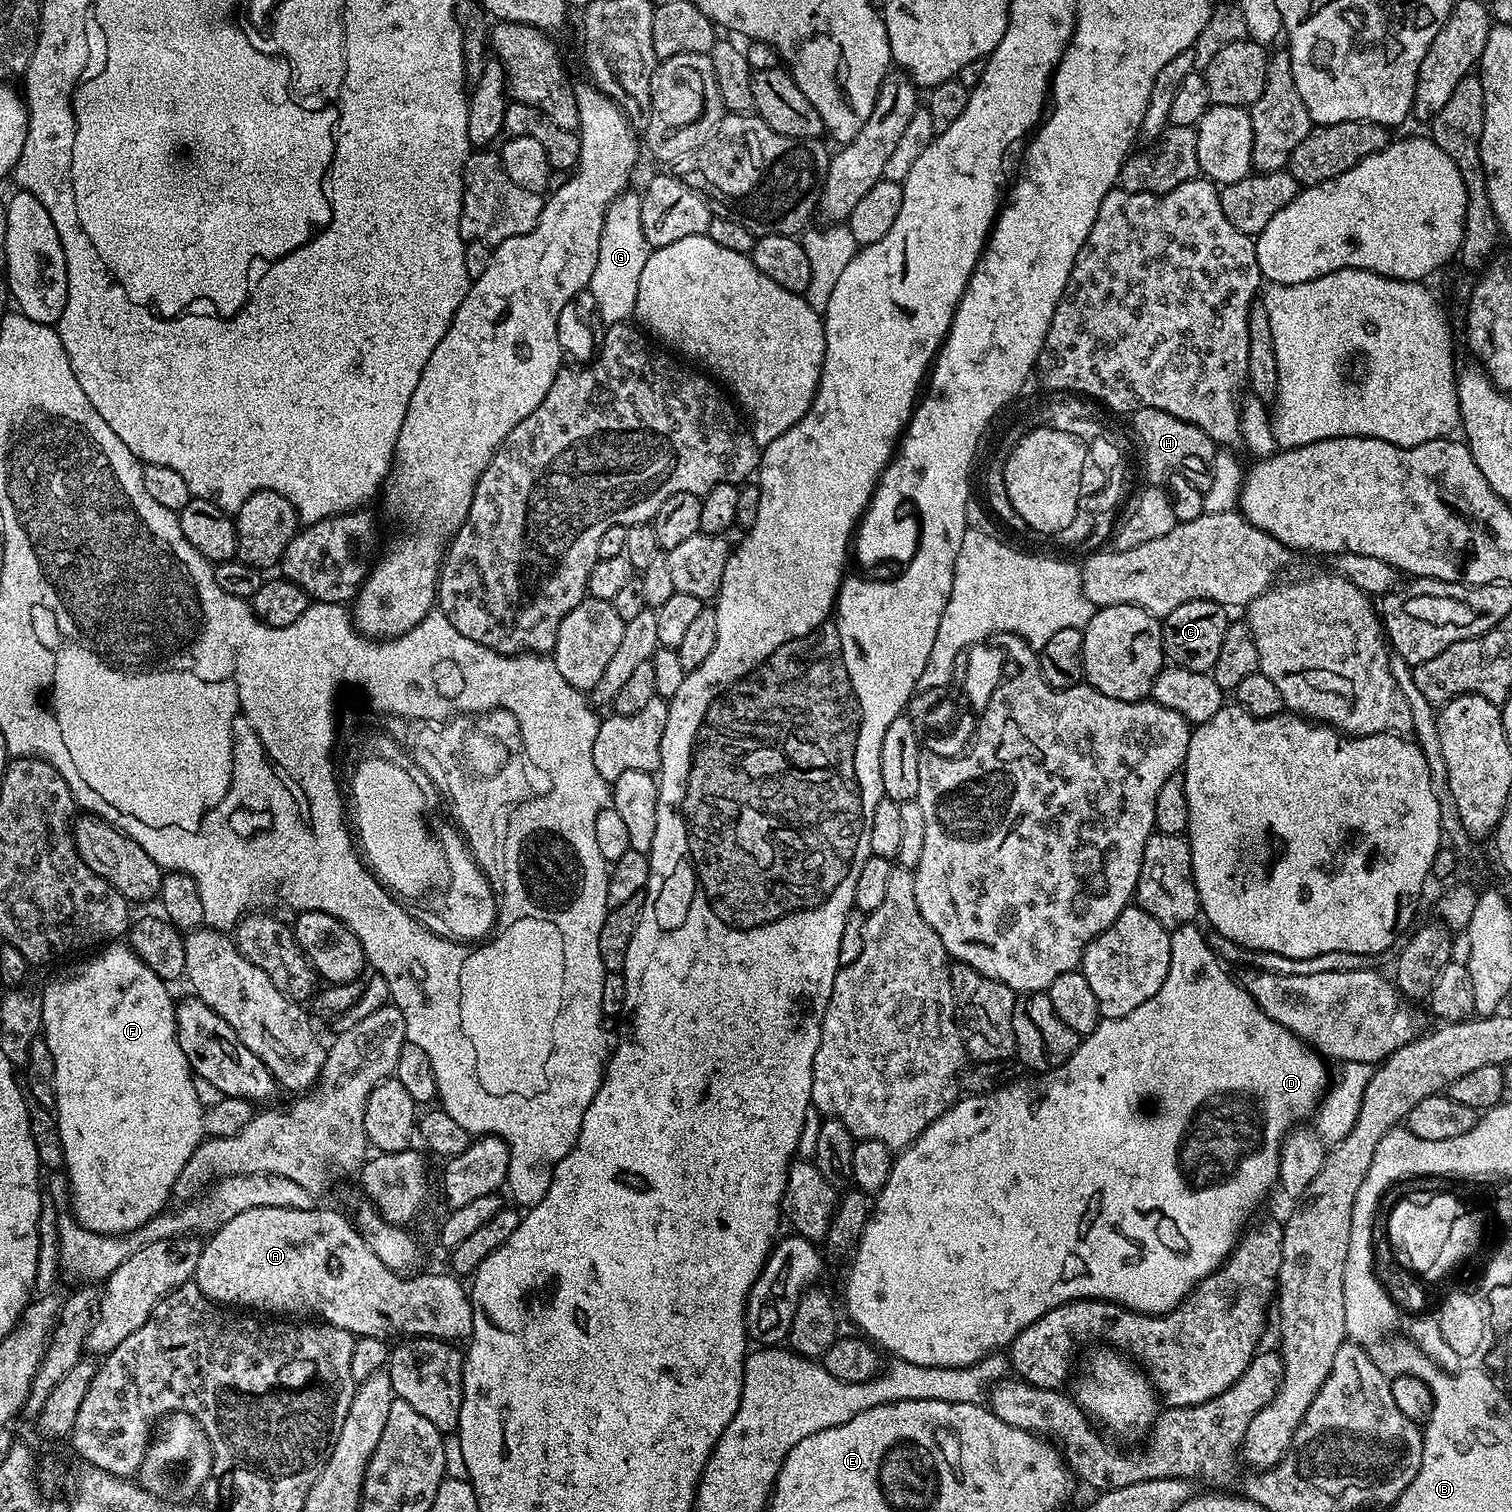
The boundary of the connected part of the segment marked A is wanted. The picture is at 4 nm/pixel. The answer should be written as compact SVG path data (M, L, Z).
M274 1206L242 1210L242 1214L219 1225L209 1235L213 1236L208 1244L206 1240L201 1247L194 1277L198 1290L202 1290L207 1300L221 1306L235 1306L257 1313L281 1312L284 1318L319 1318L323 1323L346 1330L357 1338L433 1336L436 1340L464 1342L471 1337L472 1297L469 1289L465 1285L463 1288L460 1285L463 1283L455 1275L424 1272L421 1276L405 1278L399 1272L390 1271L386 1262L382 1262L378 1254L366 1246L351 1219L343 1211L340 1212L320 1206L310 1210Z

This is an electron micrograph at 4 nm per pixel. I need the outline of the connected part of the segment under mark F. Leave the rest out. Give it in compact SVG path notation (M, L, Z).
M109 943L92 955L42 988L42 1038L54 1058L54 1115L62 1138L62 1171L69 1180L70 1211L86 1230L123 1236L169 1207L178 1174L196 1147L206 1137L237 1136L252 1120L254 1104L226 1096L207 1108L194 1090L192 1067L178 1046L176 1007L166 981L139 960L127 943Z

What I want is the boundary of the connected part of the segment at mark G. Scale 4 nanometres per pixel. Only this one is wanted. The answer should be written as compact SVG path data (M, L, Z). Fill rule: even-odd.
M639 191L622 192L604 215L602 238L598 242L598 266L594 266L587 291L592 293L594 302L598 302L598 314L605 325L623 324L636 315L638 281L650 251L646 234L642 234L640 197Z

